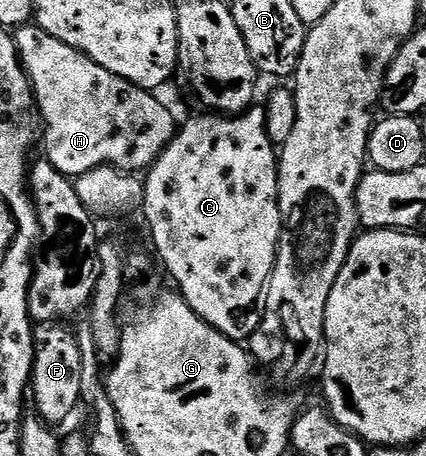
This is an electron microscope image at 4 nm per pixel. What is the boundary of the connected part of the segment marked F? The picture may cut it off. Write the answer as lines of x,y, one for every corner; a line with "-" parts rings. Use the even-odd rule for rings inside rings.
53,320
39,323
34,330
36,355
32,361
30,402
36,405
35,413
38,417
53,428
59,427
59,422
66,421
75,412
76,406
81,405
82,355
75,333
64,326
67,325

